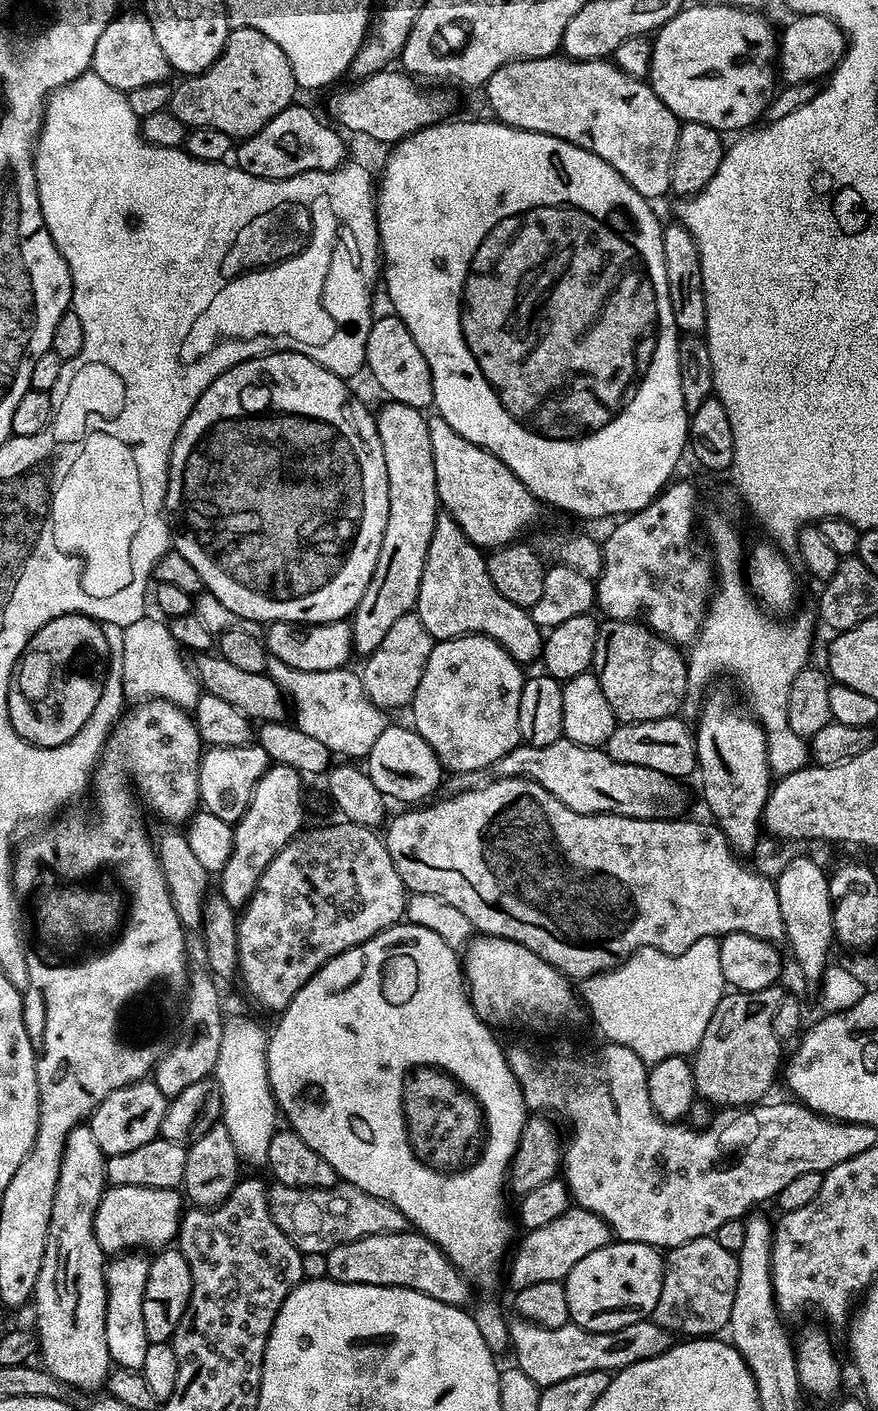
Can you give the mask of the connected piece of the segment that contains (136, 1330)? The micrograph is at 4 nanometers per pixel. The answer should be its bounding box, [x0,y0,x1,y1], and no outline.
[104,1254,149,1370]

